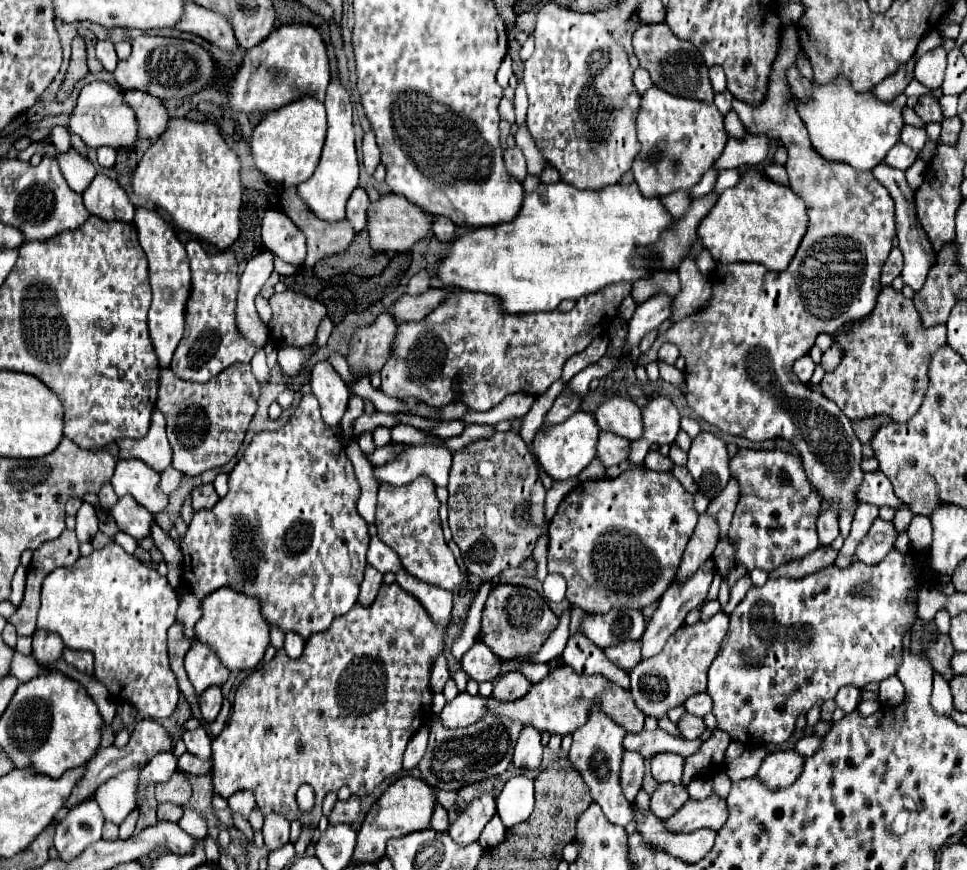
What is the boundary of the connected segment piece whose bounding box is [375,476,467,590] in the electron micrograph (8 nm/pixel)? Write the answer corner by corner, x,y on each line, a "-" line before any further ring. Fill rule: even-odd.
419,476
415,482
407,486
379,486
377,494
377,512
375,526
377,536
397,552
401,566
421,582
441,586
445,590
453,590
455,586
467,584
467,574
463,574
443,538
441,520
437,508
441,502
435,496
435,484
427,476

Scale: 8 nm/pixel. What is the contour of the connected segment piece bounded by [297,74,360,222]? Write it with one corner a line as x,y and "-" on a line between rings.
339,74
333,76
327,86
325,110
327,110
327,138
325,138
319,166
313,172
313,176
309,180
301,182
297,188
299,188
299,196
309,204
309,208
317,214
317,218
323,218
327,222
341,222
345,218
345,204
347,204
351,192
359,184
360,164
357,154
355,154
351,98
349,98
345,86
341,84

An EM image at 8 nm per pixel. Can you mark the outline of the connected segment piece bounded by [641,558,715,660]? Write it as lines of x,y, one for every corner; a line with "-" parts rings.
709,558
707,562
703,562
703,566
699,566
699,570
697,570
691,578
687,578
687,582
675,582
675,584
671,584
671,586
665,590
665,594
661,596
659,606
657,606
657,610
655,610
655,614
653,614
653,618
651,618
651,622
647,624
647,628
645,628
645,632
643,632
643,638
641,638
641,644
643,644
643,660
647,660
647,658
659,654
659,652
663,650
667,638
669,638
679,626
683,626
687,612
693,610
693,608
697,608
697,606
705,600
707,590
709,590
711,582
713,582
713,576
715,576
715,560

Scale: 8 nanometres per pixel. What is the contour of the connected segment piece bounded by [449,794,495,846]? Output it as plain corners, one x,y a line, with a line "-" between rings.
483,794
467,804
467,808
459,814
459,818
449,826
449,836
457,844
477,842
485,824
495,816
495,798
491,794

